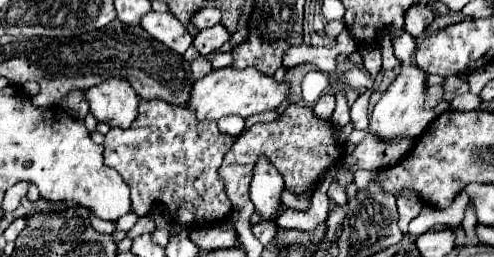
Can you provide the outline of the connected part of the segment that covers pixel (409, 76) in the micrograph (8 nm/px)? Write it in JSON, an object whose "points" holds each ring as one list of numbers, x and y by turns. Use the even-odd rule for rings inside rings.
{"points":[[403,65,401,75,389,85,387,93,375,105,369,121,369,133,377,135,385,143,393,143,397,139,409,141,417,139,423,133,423,129,427,129,427,125,431,125,431,121,435,119,433,111,423,109,423,101,425,101,425,73,419,71,417,67]]}

